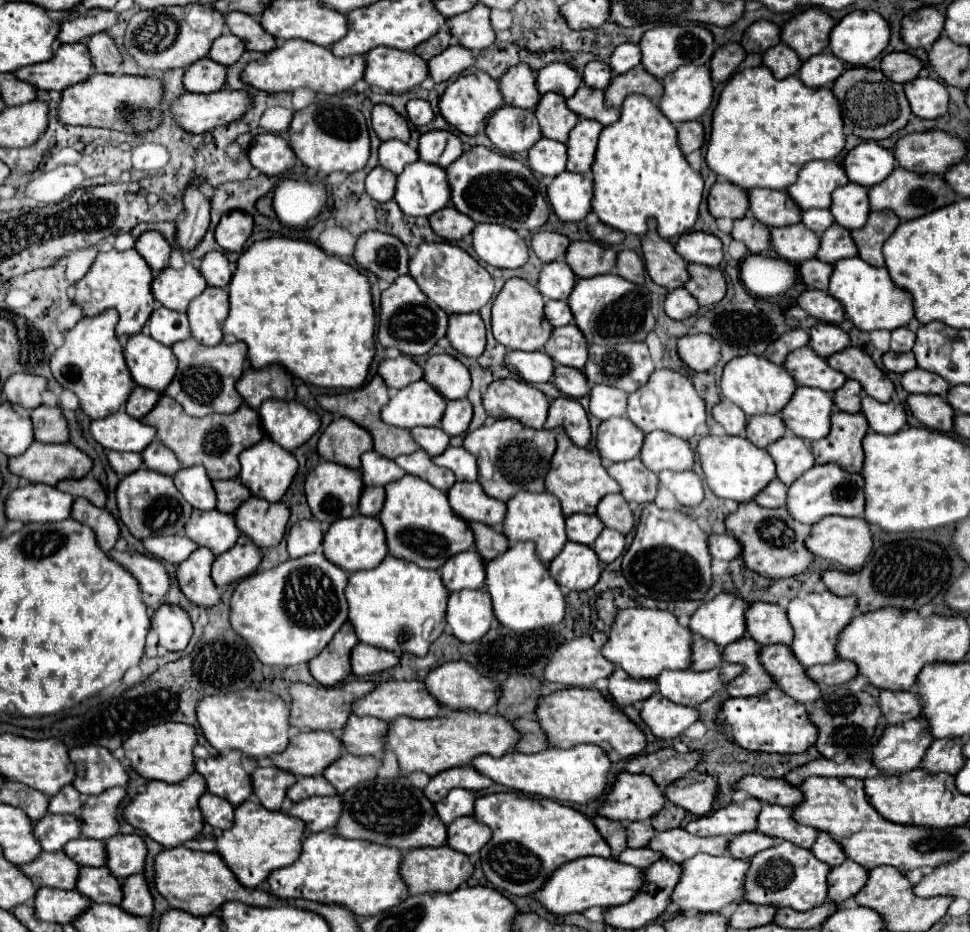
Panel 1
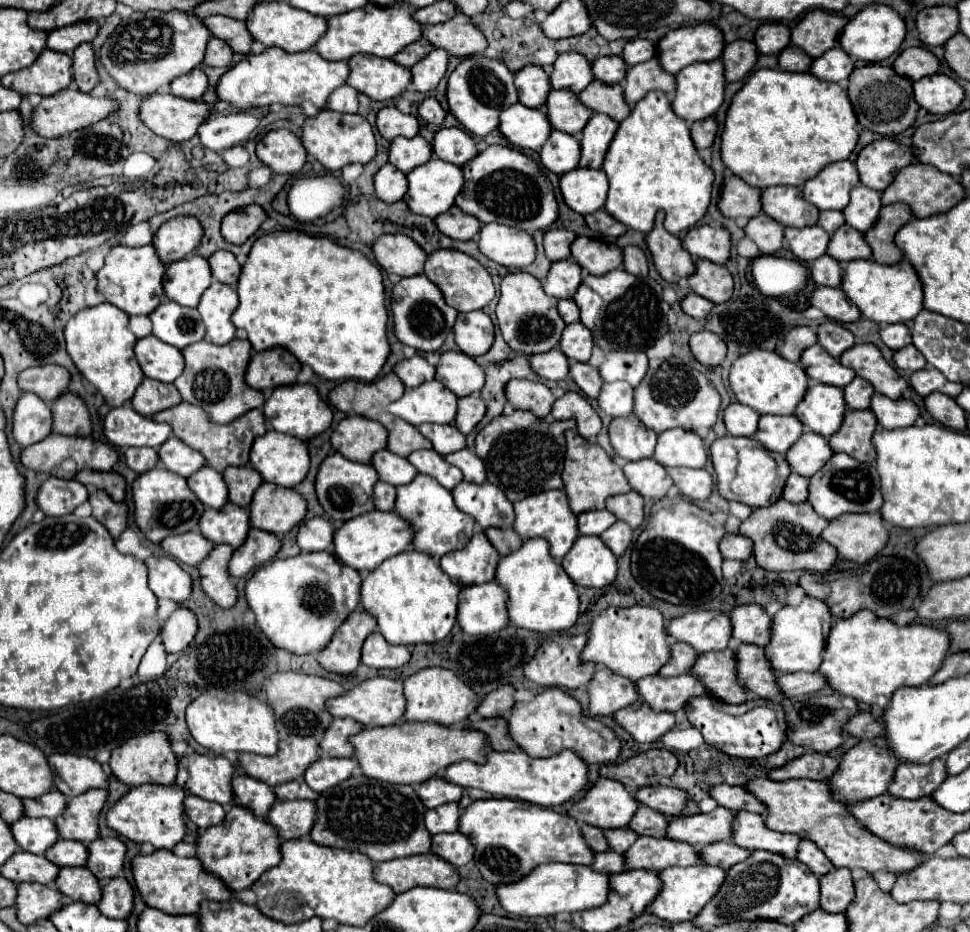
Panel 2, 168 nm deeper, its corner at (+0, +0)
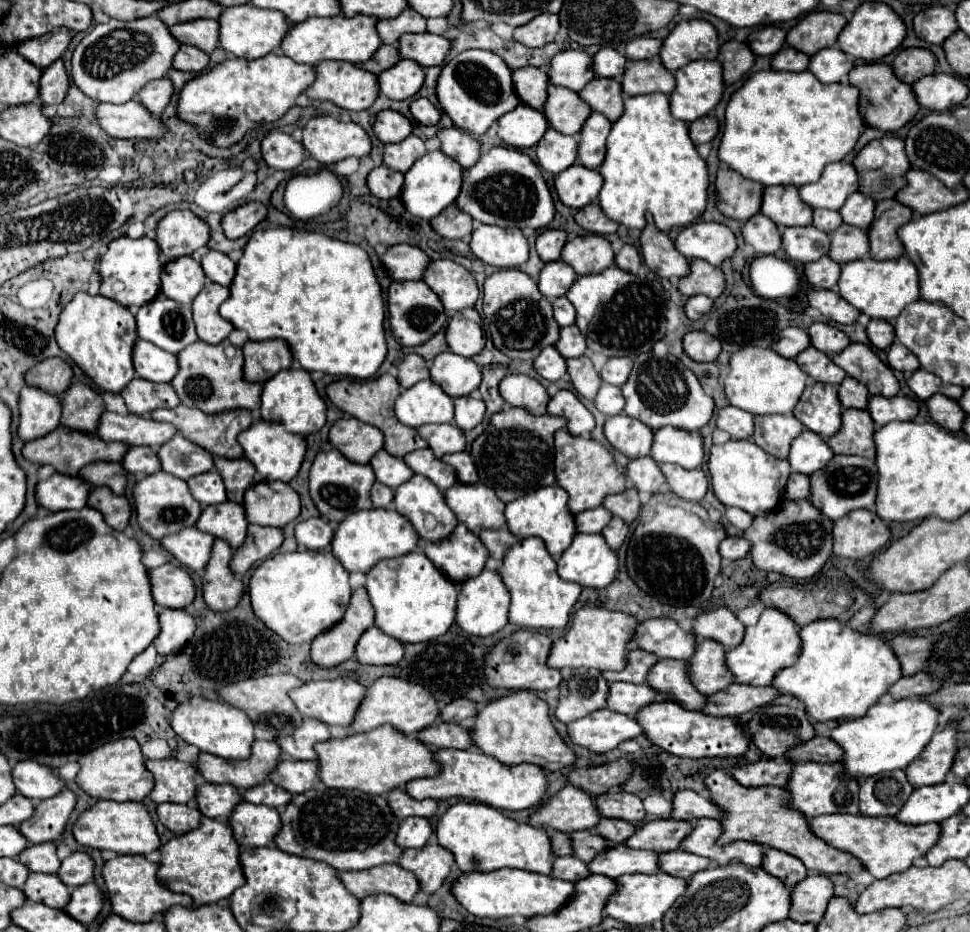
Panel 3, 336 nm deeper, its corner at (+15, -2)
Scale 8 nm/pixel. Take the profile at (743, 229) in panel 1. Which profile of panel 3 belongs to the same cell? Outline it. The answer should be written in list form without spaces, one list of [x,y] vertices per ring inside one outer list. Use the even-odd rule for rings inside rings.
[[[761,212],[751,216],[741,228],[743,240],[755,248],[755,254],[775,254],[781,248],[781,230]]]

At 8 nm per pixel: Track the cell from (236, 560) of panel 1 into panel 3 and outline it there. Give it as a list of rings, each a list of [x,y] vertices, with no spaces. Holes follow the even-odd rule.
[[[251,524],[247,528],[247,538],[239,550],[233,552],[231,570],[235,576],[243,576],[253,564],[265,560],[283,542],[283,532],[279,528],[265,528]]]

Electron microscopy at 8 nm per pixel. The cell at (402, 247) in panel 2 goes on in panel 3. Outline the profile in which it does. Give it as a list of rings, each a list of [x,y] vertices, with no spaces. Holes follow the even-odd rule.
[[[407,244],[389,246],[379,258],[389,270],[391,280],[421,280],[427,264],[431,262],[423,250]]]

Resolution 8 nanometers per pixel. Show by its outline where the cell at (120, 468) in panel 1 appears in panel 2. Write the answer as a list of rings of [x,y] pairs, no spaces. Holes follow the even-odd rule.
[[[142,446],[142,448],[126,448],[124,450],[124,456],[126,456],[128,468],[132,468],[138,474],[156,468],[158,462],[160,462],[158,450],[156,448],[148,448],[148,446]]]

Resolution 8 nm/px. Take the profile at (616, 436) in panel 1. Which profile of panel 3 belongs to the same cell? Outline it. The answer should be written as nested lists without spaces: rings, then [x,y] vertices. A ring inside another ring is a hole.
[[[617,414],[605,422],[605,438],[627,458],[641,458],[651,452],[653,430],[635,418]]]

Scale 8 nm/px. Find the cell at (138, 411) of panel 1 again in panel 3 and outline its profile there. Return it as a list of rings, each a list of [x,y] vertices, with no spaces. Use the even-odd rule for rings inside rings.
[[[133,378],[121,392],[125,406],[131,414],[151,412],[157,408],[175,408],[179,398],[171,384],[153,384],[141,378]]]

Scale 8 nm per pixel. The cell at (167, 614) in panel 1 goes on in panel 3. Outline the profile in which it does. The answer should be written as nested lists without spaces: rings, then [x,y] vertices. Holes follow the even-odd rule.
[[[163,610],[159,614],[161,632],[153,640],[153,646],[157,648],[157,654],[167,656],[175,654],[183,648],[185,642],[191,640],[195,632],[195,620],[185,610]]]

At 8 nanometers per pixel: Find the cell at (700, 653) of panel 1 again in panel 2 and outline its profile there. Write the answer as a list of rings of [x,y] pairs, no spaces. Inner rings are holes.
[[[674,642],[670,646],[670,660],[658,670],[658,676],[680,676],[684,672],[688,672],[688,666],[692,666],[692,662],[696,660],[696,650],[692,650],[690,646],[684,646],[682,642]]]

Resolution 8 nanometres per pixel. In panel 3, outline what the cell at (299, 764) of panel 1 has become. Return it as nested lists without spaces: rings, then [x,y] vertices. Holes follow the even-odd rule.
[[[255,740],[253,752],[247,760],[221,760],[221,756],[201,752],[197,768],[207,782],[253,788],[269,778],[269,772],[277,766],[279,756],[281,748],[275,740]]]

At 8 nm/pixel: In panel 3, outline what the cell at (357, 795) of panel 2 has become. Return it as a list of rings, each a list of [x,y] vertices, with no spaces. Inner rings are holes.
[[[317,786],[293,796],[281,812],[281,820],[283,826],[275,838],[275,844],[281,850],[303,858],[323,860],[341,872],[397,862],[403,852],[403,848],[397,848],[395,844],[399,820],[389,812],[389,802],[383,796]]]

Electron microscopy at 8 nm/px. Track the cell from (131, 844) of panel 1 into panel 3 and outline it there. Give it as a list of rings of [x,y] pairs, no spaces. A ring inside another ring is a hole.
[[[77,850],[61,862],[61,868],[59,868],[57,876],[63,880],[63,884],[67,884],[69,888],[75,888],[75,886],[91,882],[93,872],[95,872],[93,858],[87,852]]]

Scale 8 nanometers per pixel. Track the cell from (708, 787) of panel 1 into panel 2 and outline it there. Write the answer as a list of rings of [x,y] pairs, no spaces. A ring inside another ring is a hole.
[[[644,786],[634,792],[634,798],[638,804],[648,806],[656,812],[662,812],[666,816],[676,816],[686,806],[684,790],[676,790],[672,786]]]

